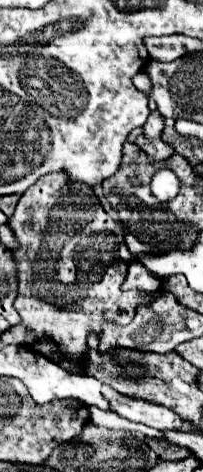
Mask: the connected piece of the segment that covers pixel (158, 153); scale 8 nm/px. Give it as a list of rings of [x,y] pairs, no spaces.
[[[140,137],[140,139],[138,139],[138,145],[148,153],[150,161],[152,161],[152,159],[160,159],[160,161],[162,161],[162,159],[166,159],[166,157],[170,157],[170,155],[174,153],[172,147],[170,147],[168,143],[164,143],[162,139],[150,143],[150,141],[146,141],[144,137]]]

